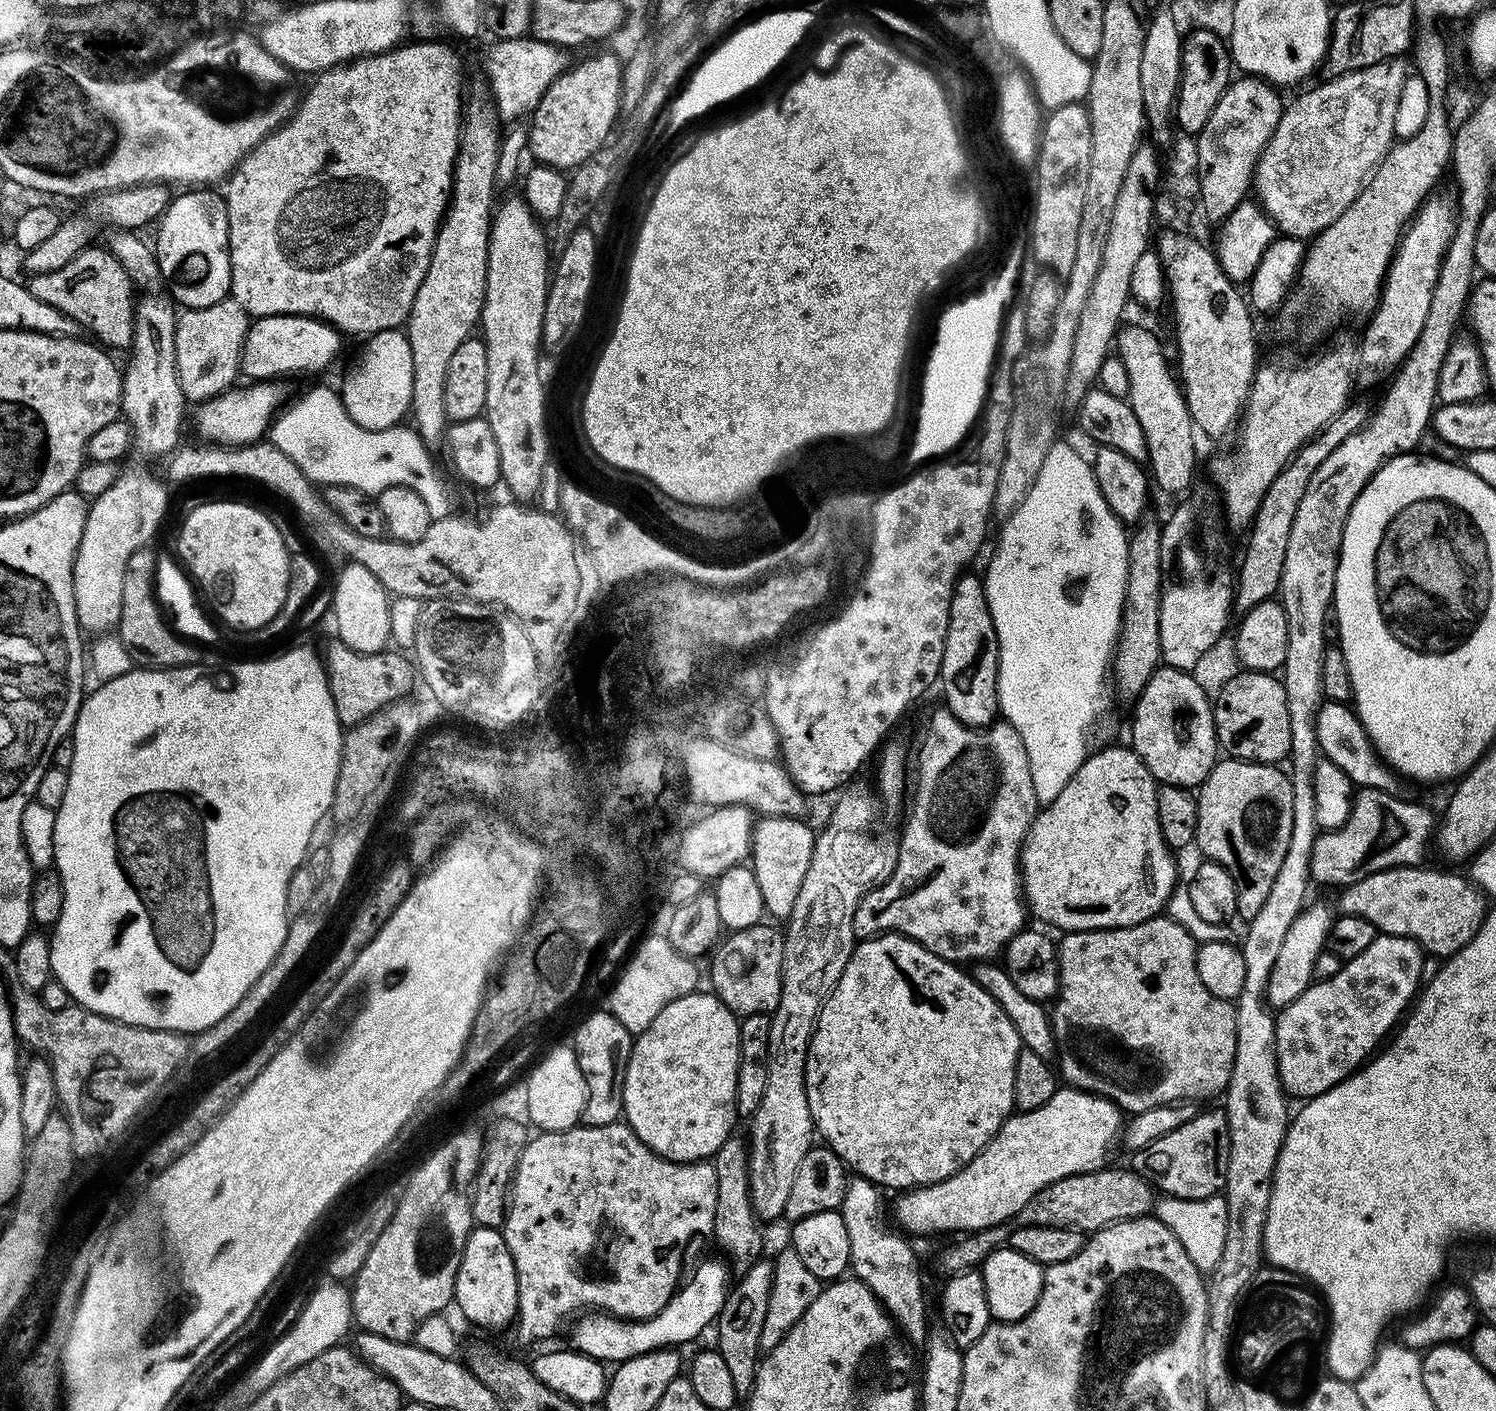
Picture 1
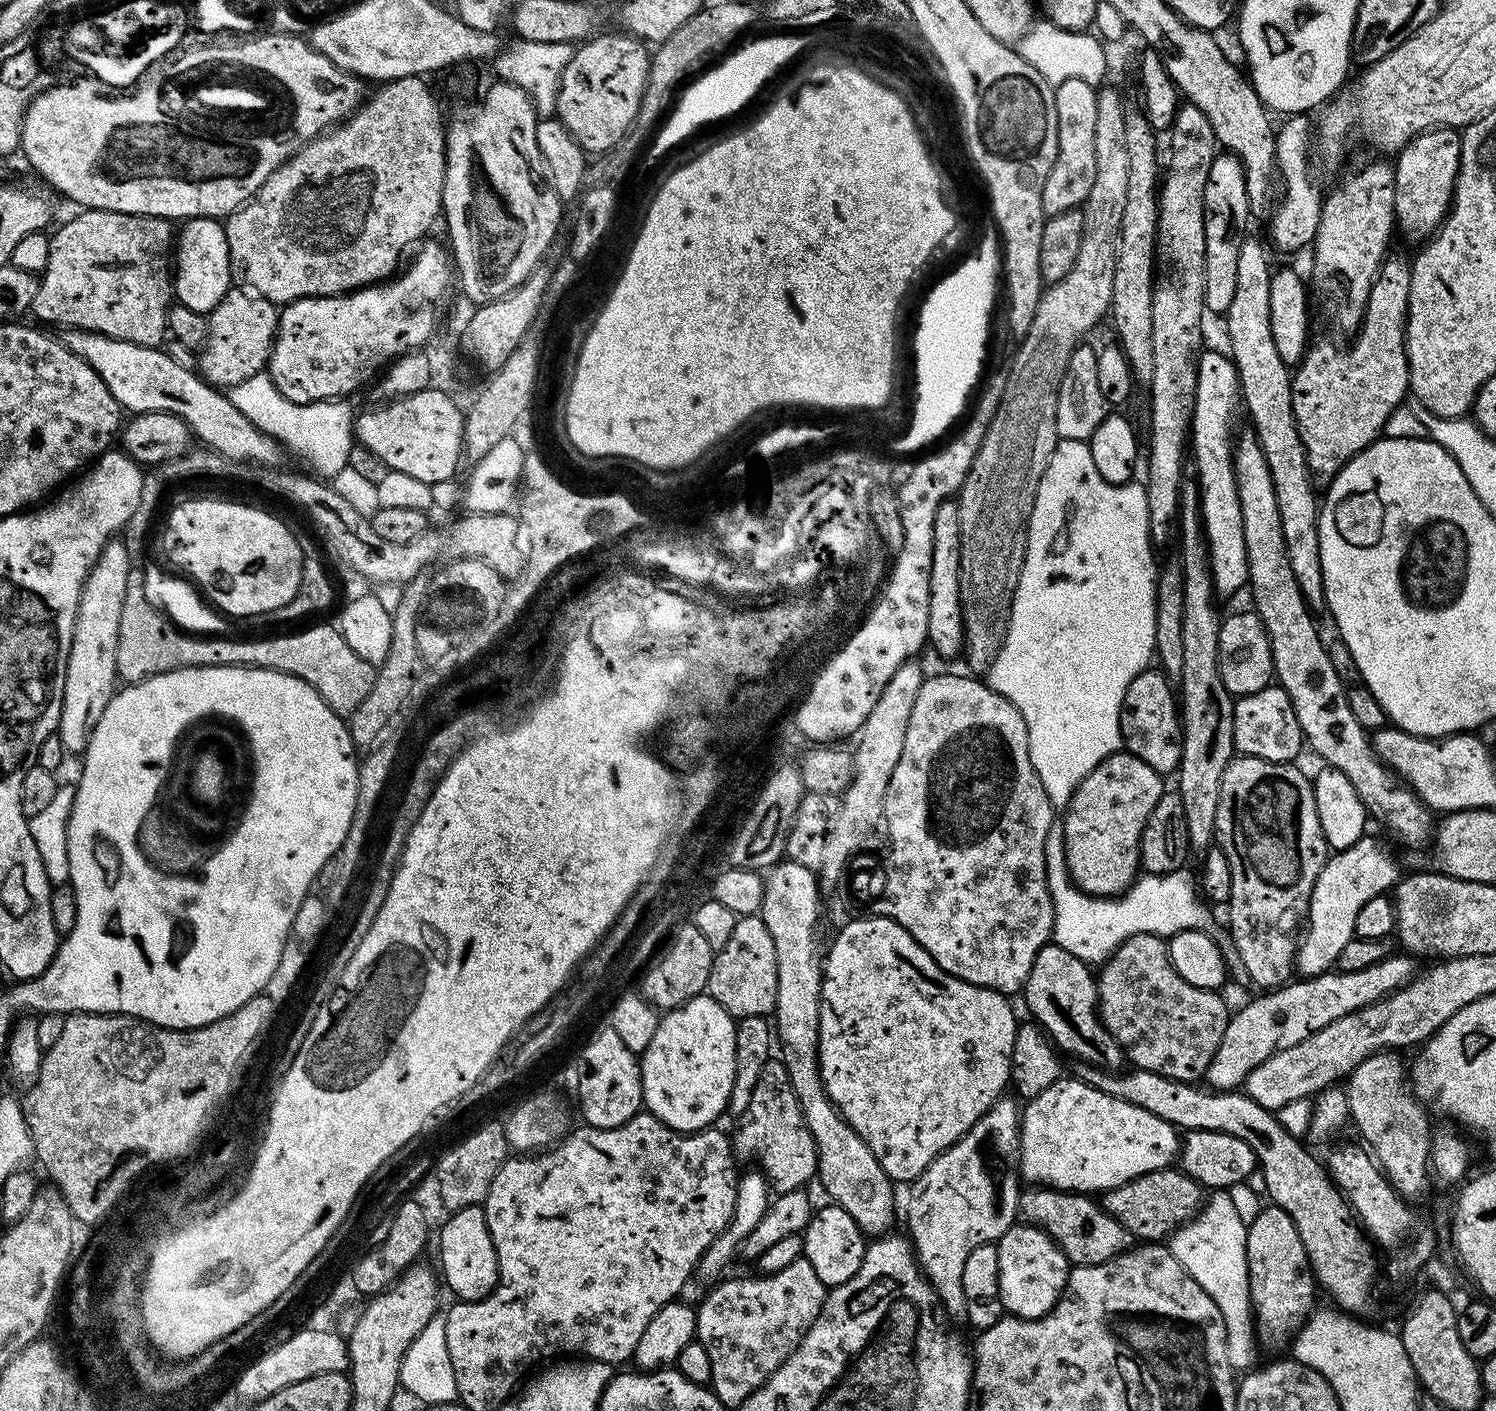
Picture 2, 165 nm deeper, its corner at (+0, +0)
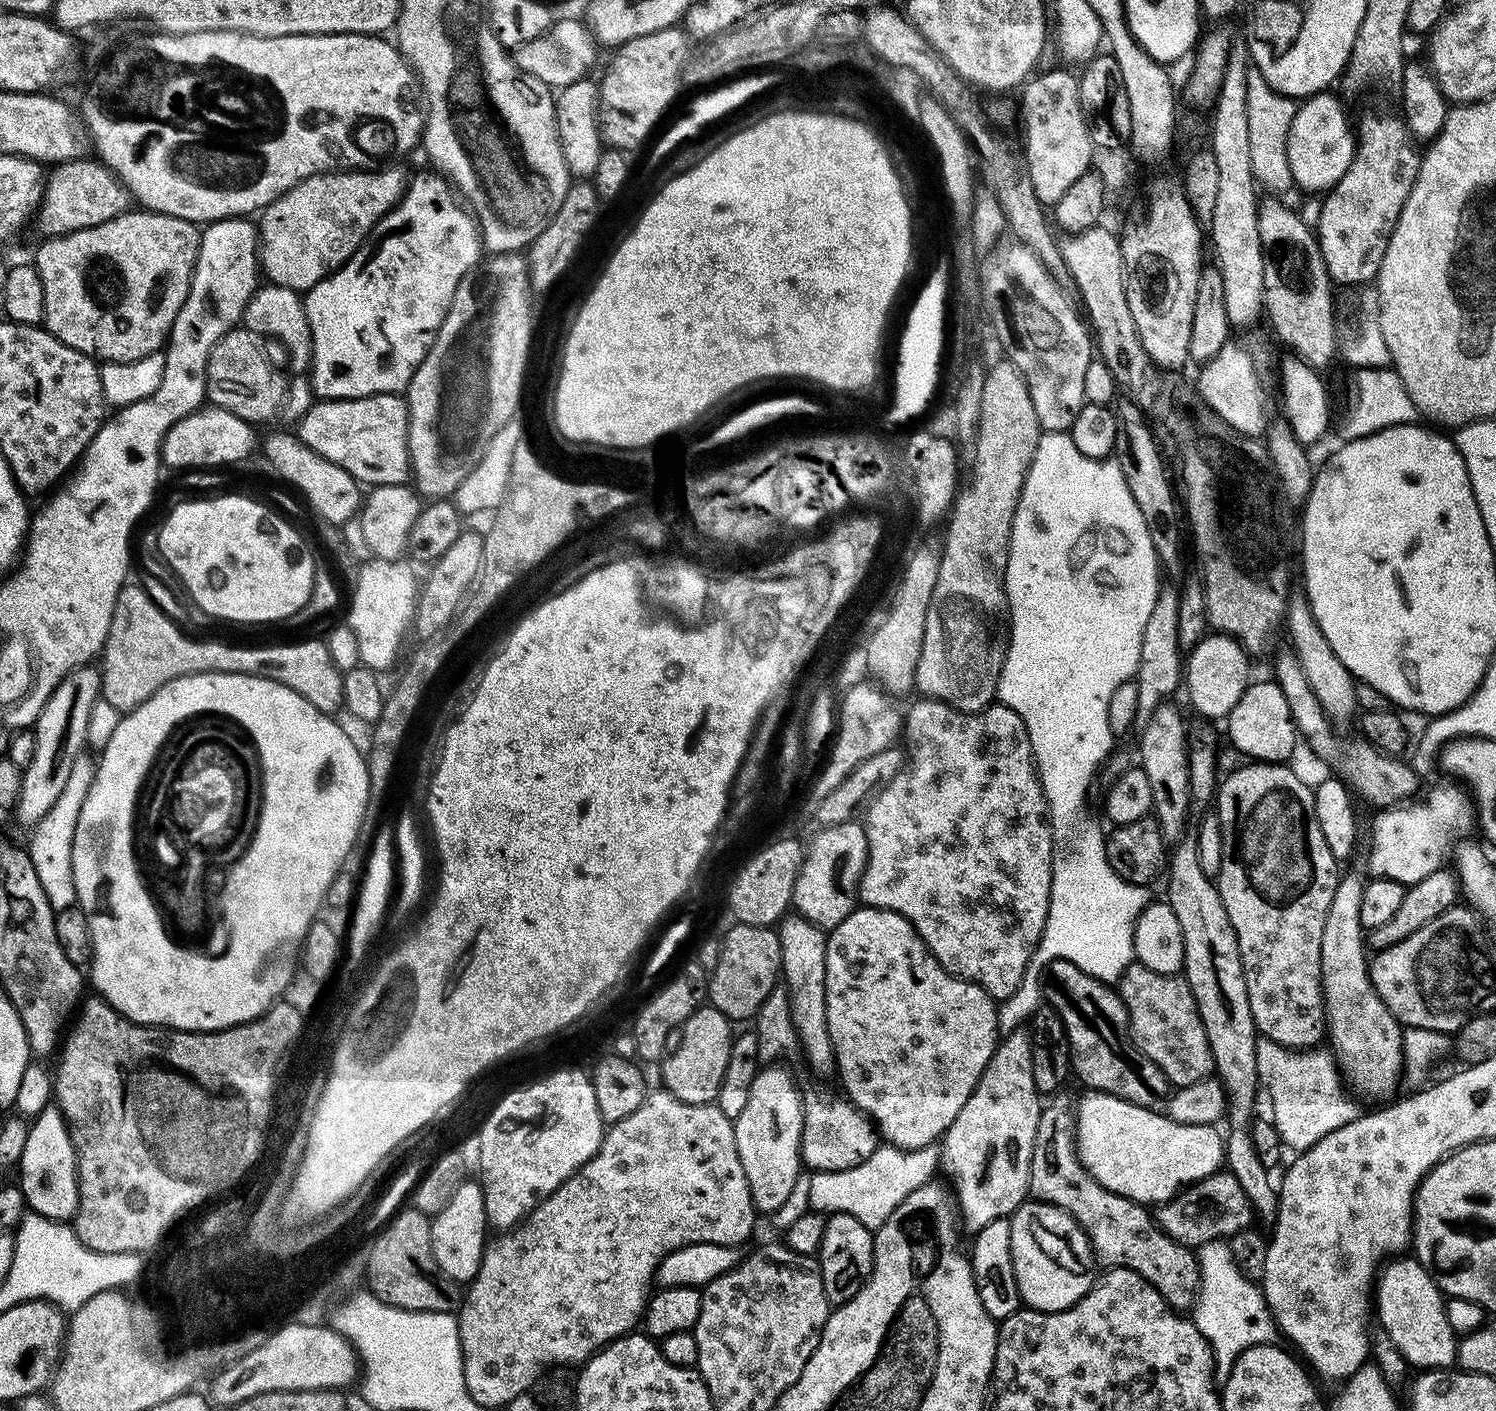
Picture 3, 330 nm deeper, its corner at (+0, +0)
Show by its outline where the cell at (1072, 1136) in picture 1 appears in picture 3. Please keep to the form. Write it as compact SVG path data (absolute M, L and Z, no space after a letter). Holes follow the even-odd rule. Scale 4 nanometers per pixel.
M1088 1090L1076 1105L1076 1153L1082 1166L1106 1190L1122 1194L1145 1206L1159 1206L1183 1192L1189 1184L1221 1171L1224 1159L1225 1137L1216 1133L1210 1124L1183 1124L1174 1122L1163 1111L1142 1104L1132 1104L1117 1096Z

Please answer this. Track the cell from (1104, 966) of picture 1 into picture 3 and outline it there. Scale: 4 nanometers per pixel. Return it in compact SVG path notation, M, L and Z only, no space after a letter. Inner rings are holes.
M1138 962L1129 964L1118 981L1120 1001L1128 1011L1128 1025L1132 1031L1132 1040L1166 1074L1169 1085L1176 1088L1185 1088L1199 1080L1209 1079L1213 1075L1212 1055L1210 1054L1210 1042L1206 1042L1206 1026L1202 1026L1202 1018L1198 1014L1198 1002L1194 1002L1194 994L1190 990L1188 981L1183 975L1167 976L1158 974Z

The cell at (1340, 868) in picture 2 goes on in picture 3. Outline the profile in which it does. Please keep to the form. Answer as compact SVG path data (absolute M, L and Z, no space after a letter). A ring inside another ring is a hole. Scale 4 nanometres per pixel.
M1444 782L1448 784L1436 784L1428 792L1428 804L1423 804L1420 798L1413 799L1396 805L1394 808L1385 808L1375 813L1376 818L1372 822L1372 849L1368 852L1367 871L1376 878L1387 878L1411 886L1416 884L1426 874L1434 874L1438 869L1445 867L1447 858L1453 851L1455 842L1463 841L1478 824L1478 813L1475 803L1467 791L1459 783Z

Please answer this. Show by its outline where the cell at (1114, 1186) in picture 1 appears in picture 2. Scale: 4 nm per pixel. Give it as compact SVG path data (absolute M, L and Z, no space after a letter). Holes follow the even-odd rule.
M1169 1166L1159 1168L1150 1174L1142 1174L1130 1182L1126 1182L1117 1188L1109 1188L1103 1193L1102 1203L1117 1222L1127 1230L1137 1241L1160 1242L1171 1237L1174 1231L1181 1225L1187 1223L1202 1207L1202 1189L1195 1184L1179 1167Z

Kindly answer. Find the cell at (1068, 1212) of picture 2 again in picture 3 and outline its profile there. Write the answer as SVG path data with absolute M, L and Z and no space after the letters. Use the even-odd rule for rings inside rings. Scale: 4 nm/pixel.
M1056 1094L1051 1097L1052 1100L1043 1105L1040 1109L1040 1117L1038 1118L1038 1134L1034 1134L1034 1154L1030 1162L1030 1182L1028 1183L1028 1191L1031 1199L1041 1200L1047 1204L1058 1206L1062 1210L1066 1210L1066 1214L1070 1214L1082 1226L1082 1230L1088 1235L1088 1240L1092 1244L1093 1253L1101 1265L1108 1268L1129 1268L1134 1270L1134 1274L1142 1274L1142 1278L1146 1278L1146 1282L1150 1282L1158 1290L1158 1294L1162 1294L1162 1298L1171 1308L1175 1308L1177 1312L1184 1314L1197 1303L1197 1292L1200 1291L1200 1274L1199 1262L1197 1260L1197 1253L1193 1249L1187 1248L1185 1244L1174 1242L1174 1238L1167 1236L1159 1224L1156 1222L1156 1217L1145 1205L1134 1202L1130 1198L1122 1198L1122 1194L1114 1194L1110 1190L1106 1190L1106 1186L1102 1186L1096 1181L1089 1172L1082 1166L1082 1162L1076 1153L1076 1105L1073 1097L1064 1096L1065 1094Z

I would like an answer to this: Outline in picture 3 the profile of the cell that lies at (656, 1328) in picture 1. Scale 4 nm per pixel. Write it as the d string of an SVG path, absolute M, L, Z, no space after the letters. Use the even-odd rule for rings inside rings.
M764 1066L756 1073L750 1098L742 1114L734 1122L738 1158L746 1170L757 1213L774 1213L790 1195L795 1180L802 1173L800 1135L804 1125L804 1111L800 1105L800 1090L794 1076L784 1066Z

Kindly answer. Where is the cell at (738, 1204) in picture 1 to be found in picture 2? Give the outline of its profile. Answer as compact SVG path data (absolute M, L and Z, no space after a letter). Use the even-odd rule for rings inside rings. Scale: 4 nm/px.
M770 1058L766 1066L762 1066L762 1074L754 1086L754 1094L750 1098L750 1106L740 1117L736 1133L731 1133L733 1153L741 1161L751 1156L760 1159L759 1171L763 1172L769 1189L773 1193L794 1192L805 1187L808 1179L816 1176L818 1154L814 1146L814 1138L804 1125L802 1110L798 1106L798 1098L794 1098L794 1090L790 1086L790 1078L784 1069L784 1061Z

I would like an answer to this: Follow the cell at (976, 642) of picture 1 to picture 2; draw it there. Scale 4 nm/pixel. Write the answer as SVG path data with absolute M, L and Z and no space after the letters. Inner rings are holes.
M947 500L934 518L934 554L930 554L930 622L928 644L940 656L959 657L964 650L964 611L960 605L962 522L959 503Z

